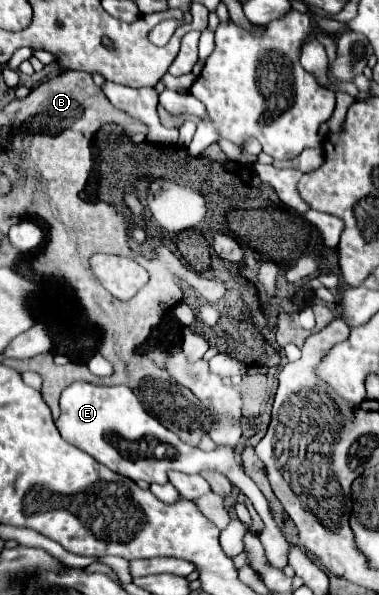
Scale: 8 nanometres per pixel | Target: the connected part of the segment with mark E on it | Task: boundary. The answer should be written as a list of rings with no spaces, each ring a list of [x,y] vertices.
[[[85,381],[71,383],[61,393],[61,415],[55,421],[55,425],[61,433],[61,437],[65,441],[69,441],[73,447],[89,453],[95,461],[103,463],[105,467],[109,467],[133,481],[143,479],[147,483],[167,483],[169,471],[181,471],[187,475],[201,473],[205,469],[221,471],[233,485],[237,485],[249,497],[255,511],[259,513],[259,517],[265,525],[263,531],[259,533],[259,539],[265,545],[269,565],[273,565],[277,569],[283,569],[287,565],[289,543],[283,537],[277,523],[273,521],[273,515],[269,511],[269,501],[235,461],[233,449],[217,447],[211,453],[203,453],[201,449],[183,443],[175,433],[171,433],[157,419],[153,419],[143,409],[137,395],[125,385],[109,387],[109,385],[93,385],[93,383],[85,383]]]

